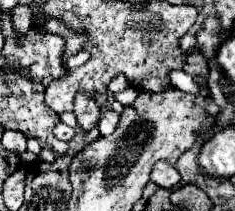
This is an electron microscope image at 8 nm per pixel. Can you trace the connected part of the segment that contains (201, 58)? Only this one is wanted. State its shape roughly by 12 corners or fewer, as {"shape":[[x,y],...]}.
{"shape":[[199,47],[187,53],[183,71],[209,77],[209,65]]}

